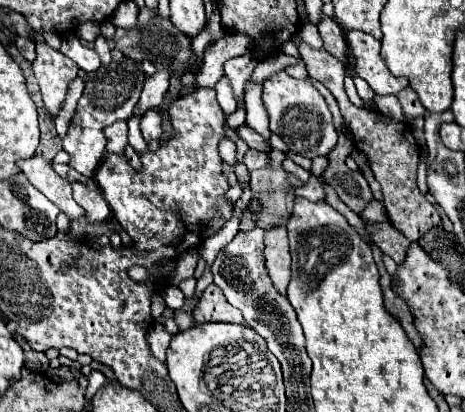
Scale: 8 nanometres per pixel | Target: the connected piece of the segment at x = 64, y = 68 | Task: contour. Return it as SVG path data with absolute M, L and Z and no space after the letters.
M45 41L37 43L37 57L33 61L33 73L41 87L45 109L57 117L71 81L77 77L77 63L65 57L61 51L49 47Z

